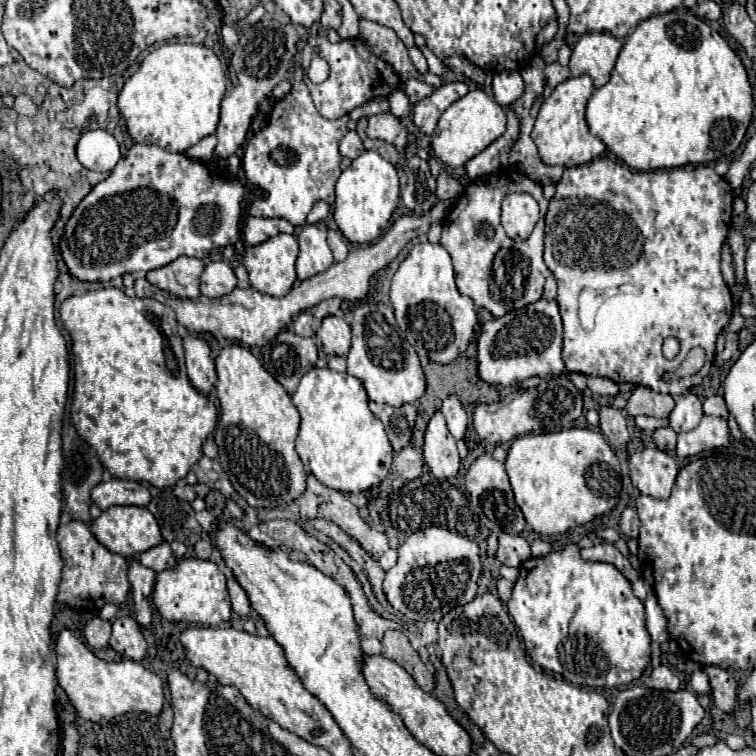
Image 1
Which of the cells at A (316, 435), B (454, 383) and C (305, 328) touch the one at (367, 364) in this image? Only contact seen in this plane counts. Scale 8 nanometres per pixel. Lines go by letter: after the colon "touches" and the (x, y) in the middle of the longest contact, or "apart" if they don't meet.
A: touches (360, 381)
B: touches (424, 384)
C: apart

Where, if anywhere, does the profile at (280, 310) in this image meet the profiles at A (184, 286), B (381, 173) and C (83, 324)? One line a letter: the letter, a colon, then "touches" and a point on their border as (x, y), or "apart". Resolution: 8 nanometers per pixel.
A: touches (168, 291)
B: touches (372, 241)
C: touches (160, 303)

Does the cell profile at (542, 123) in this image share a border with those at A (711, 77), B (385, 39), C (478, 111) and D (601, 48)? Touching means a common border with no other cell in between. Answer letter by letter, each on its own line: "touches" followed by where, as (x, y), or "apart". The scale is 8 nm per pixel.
A: touches (588, 124)
B: apart
C: apart
D: touches (586, 75)

